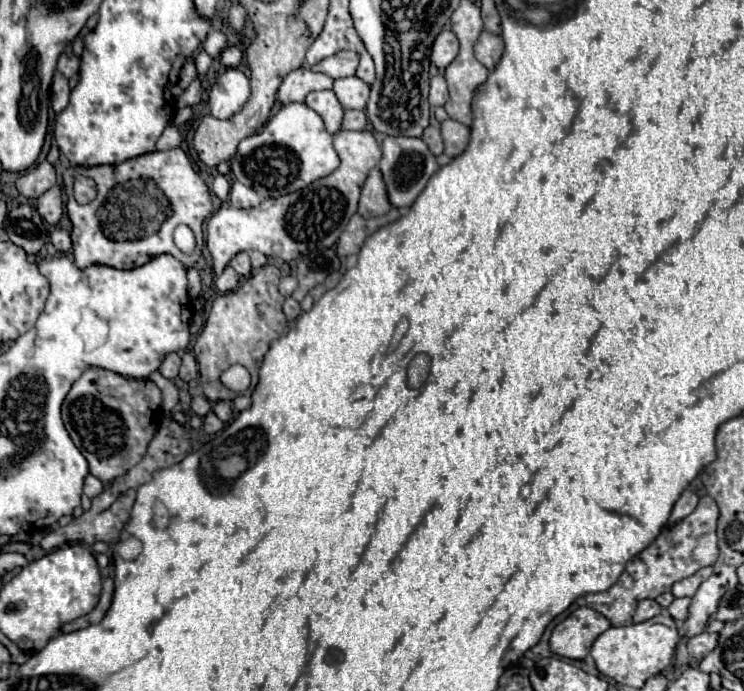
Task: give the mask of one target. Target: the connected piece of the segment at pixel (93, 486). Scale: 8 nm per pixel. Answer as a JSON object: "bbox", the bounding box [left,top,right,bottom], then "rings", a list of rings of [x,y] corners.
{"bbox":[83,474,103,498],"rings":[[[89,474],[89,476],[85,478],[83,492],[85,492],[89,498],[97,496],[97,494],[101,494],[101,492],[103,492],[103,482],[101,482],[99,478],[95,478],[95,476],[91,476],[91,474]]]}

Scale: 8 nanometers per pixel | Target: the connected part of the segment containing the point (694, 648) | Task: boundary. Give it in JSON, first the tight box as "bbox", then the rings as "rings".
{"bbox":[687,632,719,660],"rings":[[[703,632],[703,634],[687,640],[687,652],[689,652],[689,656],[703,660],[717,646],[717,640],[719,640],[717,632]]]}

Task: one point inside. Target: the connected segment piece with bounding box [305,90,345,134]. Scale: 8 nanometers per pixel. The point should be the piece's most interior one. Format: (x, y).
(324, 101)

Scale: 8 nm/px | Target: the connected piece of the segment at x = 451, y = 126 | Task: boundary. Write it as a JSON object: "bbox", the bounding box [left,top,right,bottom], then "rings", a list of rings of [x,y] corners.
{"bbox":[441,118,469,158],"rings":[[[447,118],[447,120],[441,122],[441,138],[443,138],[443,144],[445,144],[445,154],[449,158],[455,158],[469,144],[469,128],[463,126],[461,122]]]}

